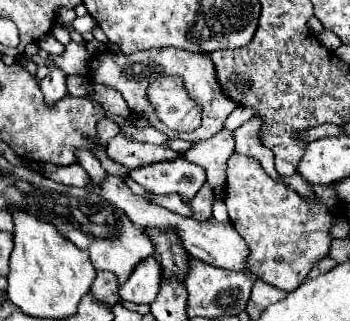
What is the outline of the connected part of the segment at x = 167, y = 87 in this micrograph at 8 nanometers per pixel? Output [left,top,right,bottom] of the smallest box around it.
[147,76,201,132]

